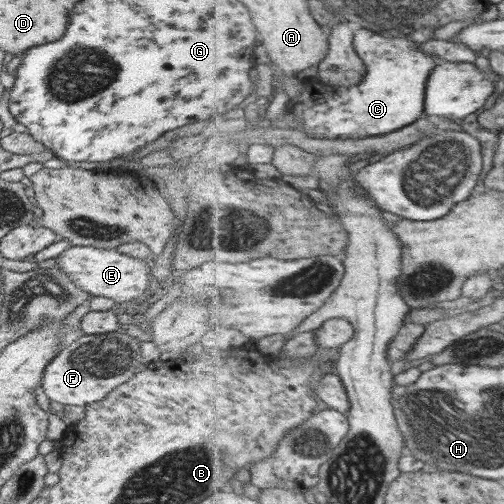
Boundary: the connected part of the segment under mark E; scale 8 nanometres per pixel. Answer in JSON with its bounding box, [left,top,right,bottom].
[56,246,154,302]

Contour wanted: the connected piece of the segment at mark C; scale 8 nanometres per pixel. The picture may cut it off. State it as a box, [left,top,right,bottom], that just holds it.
[288,27,440,139]

